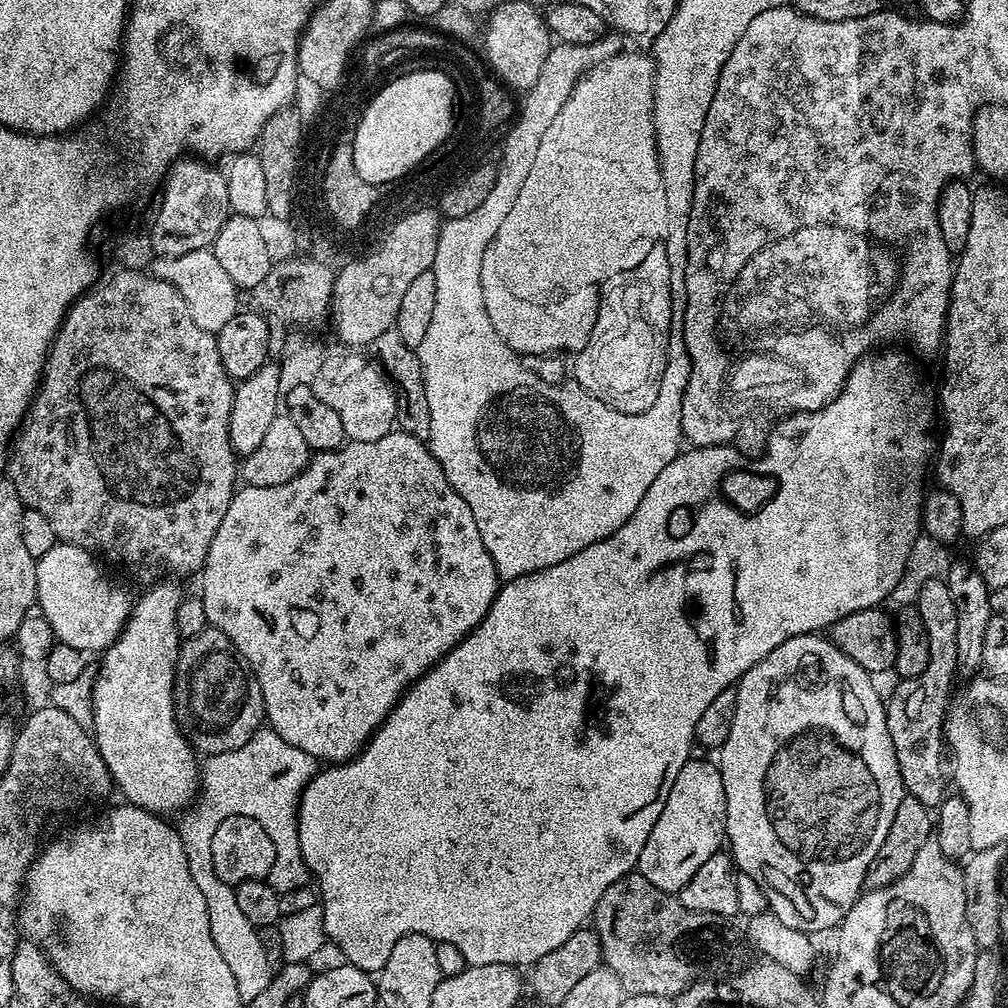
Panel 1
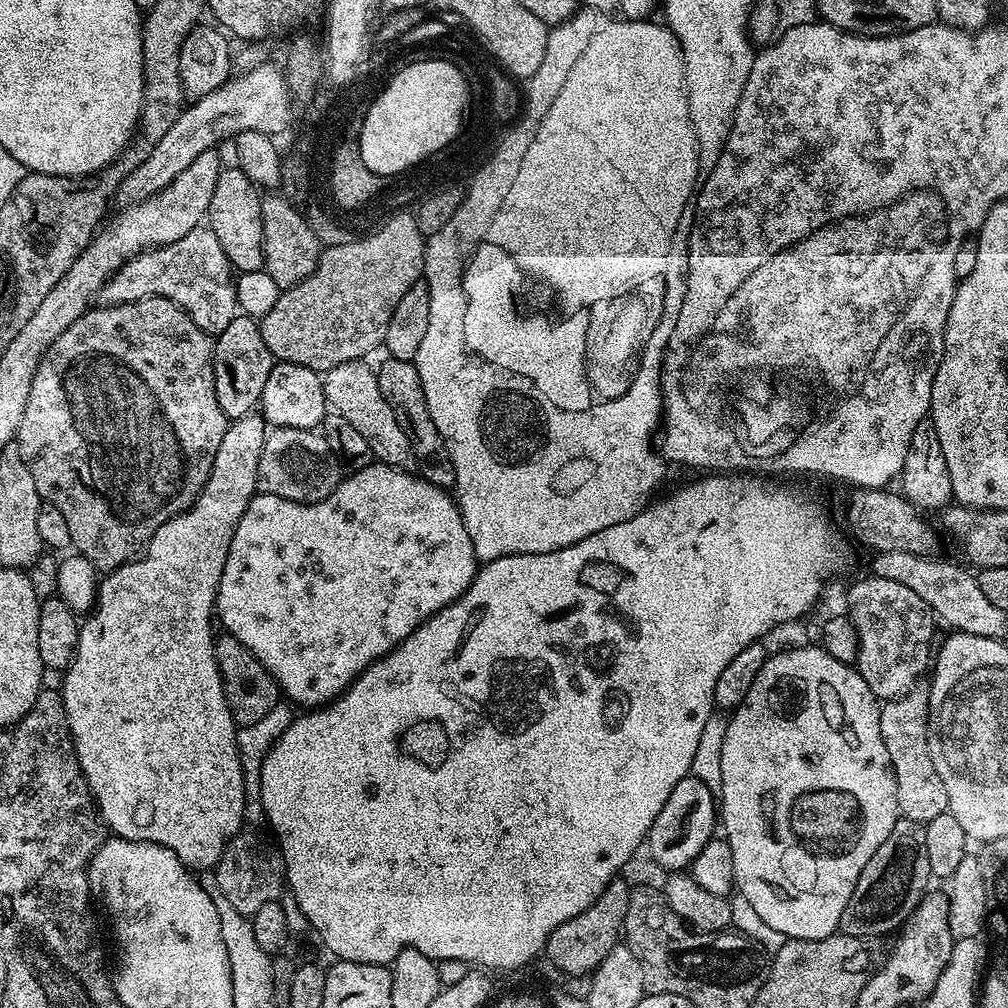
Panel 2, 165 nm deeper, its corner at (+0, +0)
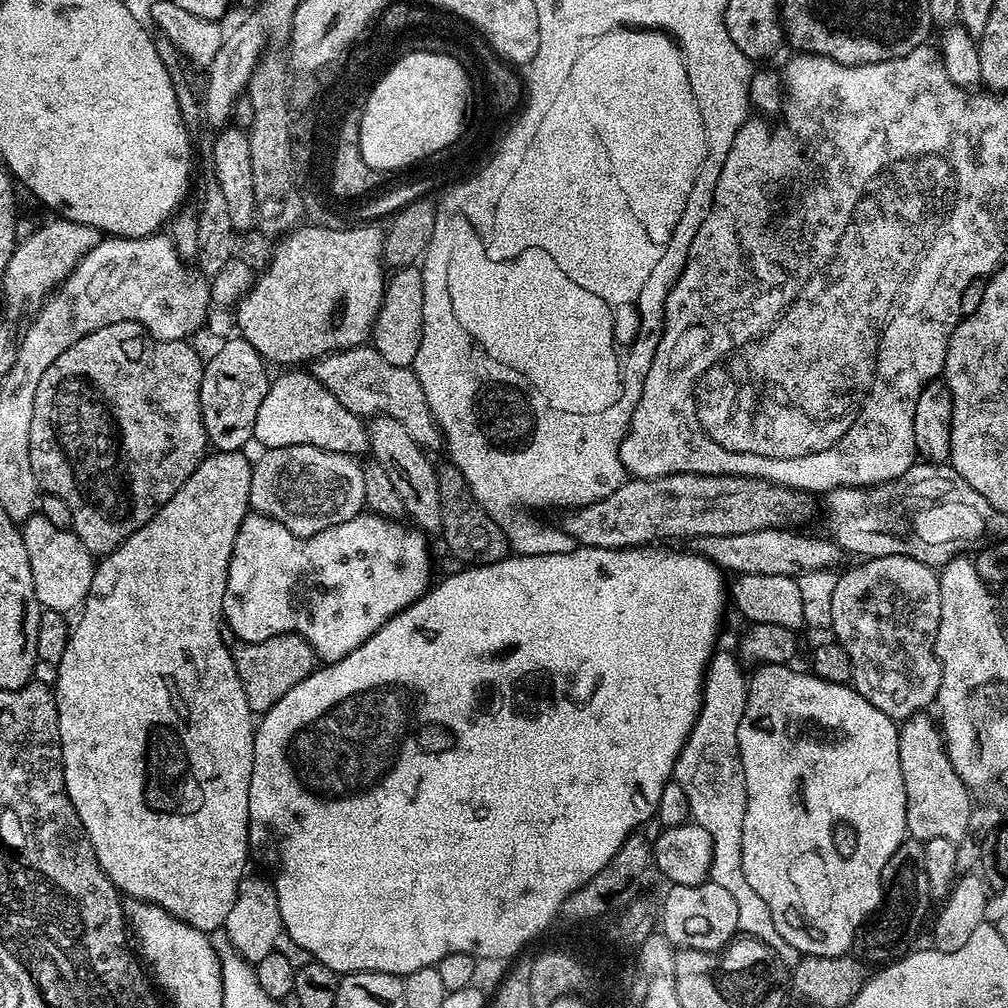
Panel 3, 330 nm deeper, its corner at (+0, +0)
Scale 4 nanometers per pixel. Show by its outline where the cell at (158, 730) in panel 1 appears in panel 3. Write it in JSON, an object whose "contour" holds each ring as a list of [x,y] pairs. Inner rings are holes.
{"contour":[[[213,451],[211,454],[205,455],[204,461],[197,466],[194,474],[190,474],[190,478],[186,478],[186,482],[180,487],[178,494],[174,494],[174,498],[170,498],[170,502],[166,502],[166,506],[162,506],[162,510],[158,510],[158,514],[154,514],[154,518],[150,518],[150,522],[146,522],[146,526],[142,526],[142,530],[130,534],[130,538],[126,538],[126,542],[122,542],[122,546],[118,546],[110,555],[103,557],[95,565],[92,581],[90,582],[90,590],[82,605],[82,611],[79,613],[79,616],[81,615],[80,621],[71,625],[65,653],[62,654],[59,664],[56,665],[56,683],[54,685],[56,705],[58,706],[58,734],[60,735],[60,745],[62,746],[62,766],[64,767],[66,794],[70,794],[70,802],[74,802],[74,810],[78,810],[78,818],[82,818],[82,826],[94,846],[94,854],[98,858],[102,870],[106,870],[112,885],[127,897],[133,900],[144,900],[147,904],[156,904],[162,910],[170,913],[170,915],[178,917],[182,922],[186,922],[190,926],[209,934],[223,929],[226,922],[226,914],[230,914],[230,906],[234,906],[234,898],[238,894],[238,886],[246,875],[244,867],[248,864],[248,852],[250,853],[248,819],[250,818],[250,774],[254,766],[254,738],[256,737],[254,713],[250,710],[250,702],[246,702],[246,690],[242,690],[242,678],[238,678],[238,670],[232,661],[232,648],[223,645],[221,635],[218,634],[218,624],[224,611],[228,567],[234,550],[234,542],[238,538],[238,530],[242,526],[242,522],[250,515],[250,478],[252,477],[253,461],[251,459],[247,460],[244,455],[243,451]]]}

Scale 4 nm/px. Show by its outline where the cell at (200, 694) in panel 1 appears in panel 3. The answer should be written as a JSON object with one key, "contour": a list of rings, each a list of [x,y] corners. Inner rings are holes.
{"contour":[[[285,632],[282,636],[271,636],[262,642],[237,643],[232,648],[232,661],[238,670],[238,678],[242,678],[242,690],[246,690],[246,702],[250,702],[250,710],[254,714],[263,714],[286,694],[286,690],[294,690],[298,682],[305,680],[311,672],[316,671],[318,661],[316,652],[295,632]]]}

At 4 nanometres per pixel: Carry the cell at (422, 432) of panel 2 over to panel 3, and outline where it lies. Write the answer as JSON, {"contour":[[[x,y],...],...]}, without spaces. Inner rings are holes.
{"contour":[[[445,462],[444,465],[441,463],[436,469],[436,477],[438,478],[438,498],[442,502],[439,535],[444,536],[445,546],[461,560],[459,563],[464,566],[475,566],[505,560],[510,555],[506,534],[490,514],[481,510],[462,470],[458,470],[451,462]]]}

